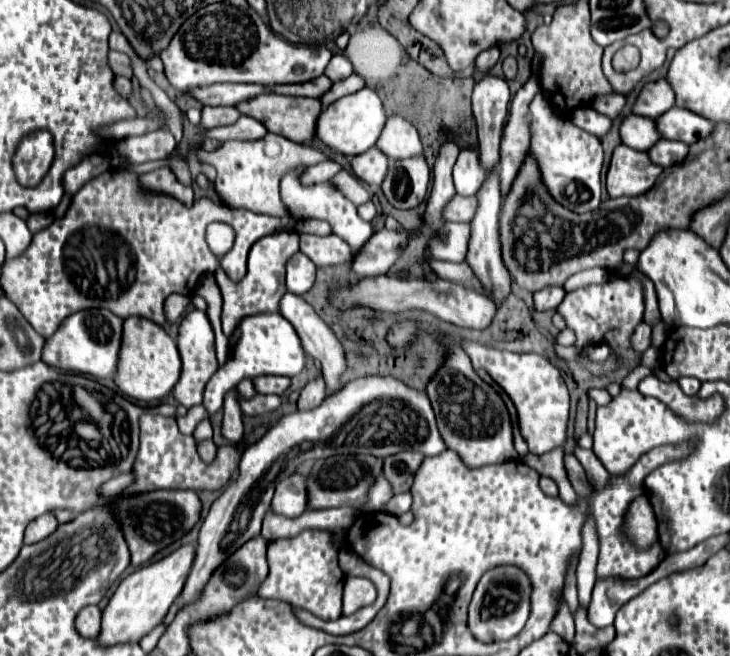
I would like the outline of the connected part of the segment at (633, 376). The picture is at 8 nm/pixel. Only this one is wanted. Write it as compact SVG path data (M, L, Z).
M639 366L631 371L622 382L622 388L628 390L637 389L637 385L640 380L645 376L653 375L655 368L647 368L645 366Z

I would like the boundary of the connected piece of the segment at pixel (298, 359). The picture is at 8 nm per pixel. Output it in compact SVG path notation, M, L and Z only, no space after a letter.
M265 313L257 317L245 317L241 325L237 327L237 339L235 349L229 355L229 361L217 369L217 373L209 379L205 393L203 393L203 405L209 413L209 419L221 411L223 407L223 395L237 387L237 383L243 377L259 377L259 375L285 375L295 377L305 369L305 351L301 345L301 339L293 325L281 315L281 313Z

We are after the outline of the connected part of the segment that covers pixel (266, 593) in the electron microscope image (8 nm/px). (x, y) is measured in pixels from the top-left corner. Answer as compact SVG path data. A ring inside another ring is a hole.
M305 529L289 539L275 539L267 547L269 575L259 589L263 599L279 599L293 607L311 611L321 619L341 617L343 573L337 563L337 549L331 545L331 535L321 529Z

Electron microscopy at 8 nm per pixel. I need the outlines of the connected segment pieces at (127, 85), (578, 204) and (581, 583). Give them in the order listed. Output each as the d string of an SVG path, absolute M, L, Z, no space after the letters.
M116 76L114 79L115 89L117 92L125 99L128 99L133 92L133 87L131 80L123 77L123 76Z
M542 92L533 97L529 105L531 113L531 149L537 153L537 161L541 161L541 175L545 177L545 185L549 193L553 193L555 201L565 205L575 213L593 211L601 204L601 165L603 165L603 149L595 135L577 129L571 121L557 117Z
M589 519L583 529L583 551L577 565L577 591L579 591L579 605L583 609L589 607L591 591L595 585L595 563L597 563L599 545L597 545L597 533L593 533L593 529L595 523L593 519Z

